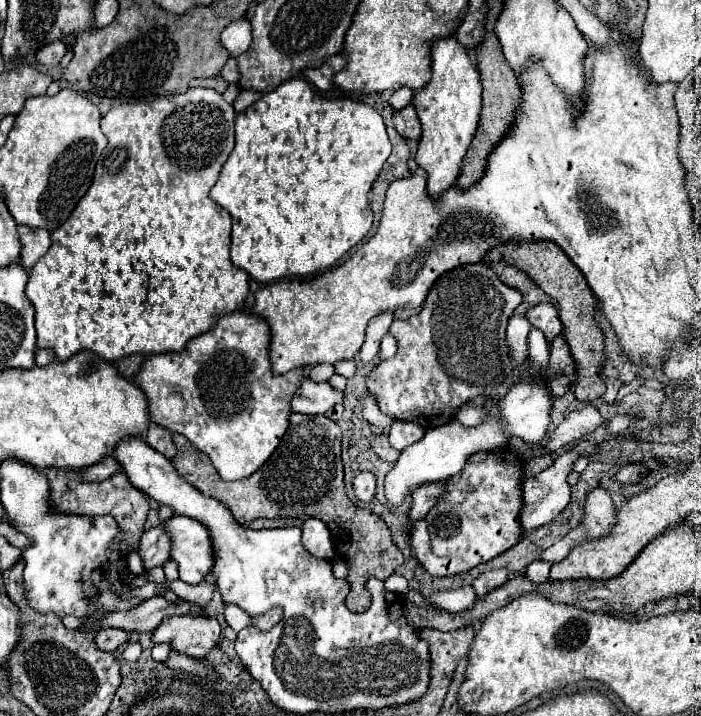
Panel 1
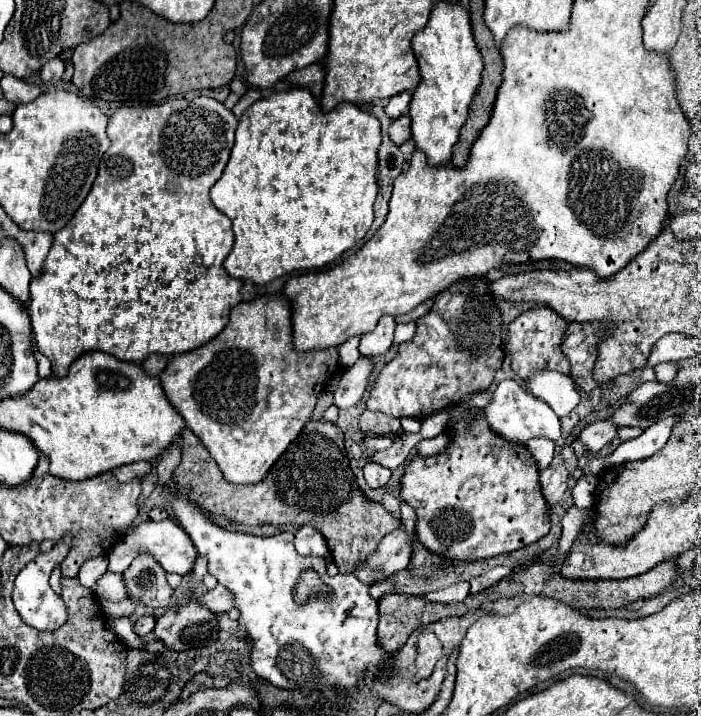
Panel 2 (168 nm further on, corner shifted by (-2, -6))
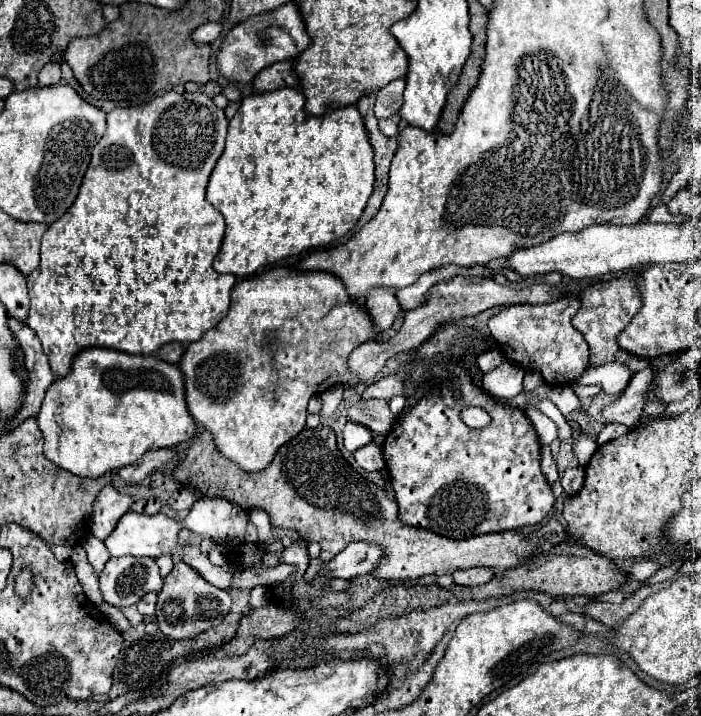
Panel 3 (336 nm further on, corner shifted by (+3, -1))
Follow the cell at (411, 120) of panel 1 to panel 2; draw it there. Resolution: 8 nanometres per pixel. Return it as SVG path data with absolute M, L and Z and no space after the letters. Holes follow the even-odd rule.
M407 115L395 119L393 125L389 127L389 137L391 137L391 141L397 143L397 145L409 141L409 139L411 139L411 119L409 119Z

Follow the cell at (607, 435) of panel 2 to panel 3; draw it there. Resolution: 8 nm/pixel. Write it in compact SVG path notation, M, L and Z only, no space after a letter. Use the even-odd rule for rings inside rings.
M650 366L636 372L636 376L630 380L626 392L620 398L616 398L610 406L604 408L606 422L620 422L620 424L626 424L628 428L634 428L634 424L642 416L646 402L650 400L648 394L650 394L654 374L656 372Z

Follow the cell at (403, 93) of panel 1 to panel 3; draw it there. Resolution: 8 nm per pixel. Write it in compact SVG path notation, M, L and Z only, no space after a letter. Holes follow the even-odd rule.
M404 78L392 80L384 88L380 88L376 94L376 106L374 106L376 118L388 118L392 114L398 114L404 104L402 94L404 94Z

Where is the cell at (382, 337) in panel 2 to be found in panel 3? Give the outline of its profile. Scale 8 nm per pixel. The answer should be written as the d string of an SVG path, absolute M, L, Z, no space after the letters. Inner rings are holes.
M372 288L366 296L366 308L376 322L378 332L386 332L394 324L396 316L402 312L396 294L386 288Z

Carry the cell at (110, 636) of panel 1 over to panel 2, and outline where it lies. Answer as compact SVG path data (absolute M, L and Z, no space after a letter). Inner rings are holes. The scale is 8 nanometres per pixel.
M139 617L135 623L133 623L133 631L139 635L139 637L145 637L153 631L155 627L155 617Z

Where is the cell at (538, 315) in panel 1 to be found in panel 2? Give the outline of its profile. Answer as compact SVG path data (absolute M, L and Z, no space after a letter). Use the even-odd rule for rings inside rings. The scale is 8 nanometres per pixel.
M535 307L529 309L525 313L521 313L507 329L507 341L509 341L509 351L513 355L513 371L517 377L525 379L527 373L531 373L531 369L555 369L559 373L569 373L569 361L563 357L559 345L563 341L565 329L567 329L567 321L557 315L551 307Z

